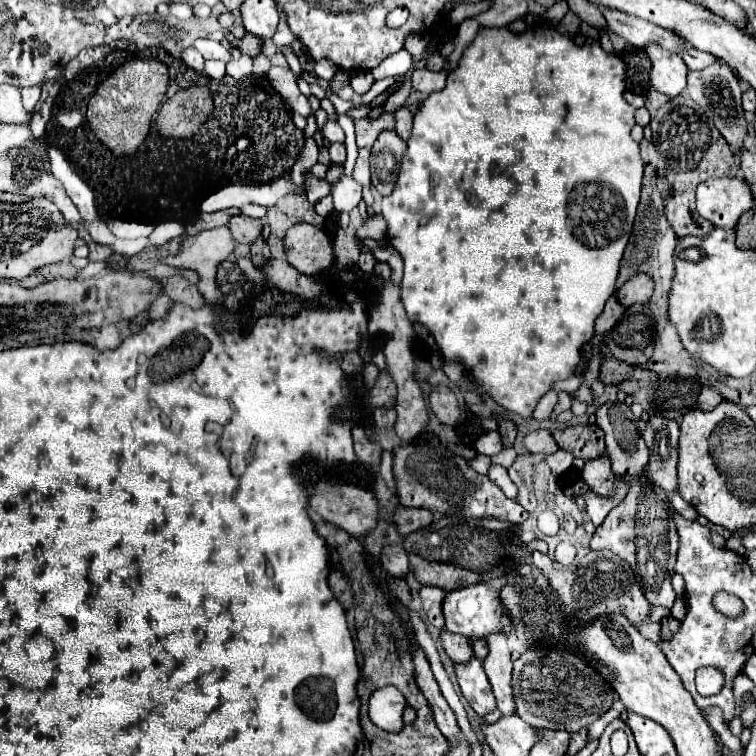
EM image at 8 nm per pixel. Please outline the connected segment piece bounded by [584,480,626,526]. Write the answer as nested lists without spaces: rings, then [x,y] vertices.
[[[622,480],[616,482],[616,492],[610,498],[594,494],[594,492],[584,492],[584,498],[586,498],[586,504],[588,504],[586,512],[588,512],[590,520],[594,522],[594,526],[600,526],[604,522],[608,512],[624,498],[624,494],[626,494],[626,484]]]

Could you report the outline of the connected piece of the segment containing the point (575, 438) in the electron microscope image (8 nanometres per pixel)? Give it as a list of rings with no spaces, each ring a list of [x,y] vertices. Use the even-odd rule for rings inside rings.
[[[566,426],[566,428],[554,428],[552,436],[556,438],[558,446],[562,450],[574,452],[576,458],[592,460],[604,454],[604,432],[600,426]]]

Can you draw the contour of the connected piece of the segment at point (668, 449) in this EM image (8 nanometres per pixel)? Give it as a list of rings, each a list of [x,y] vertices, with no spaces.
[[[652,414],[642,432],[646,446],[650,448],[650,464],[646,478],[658,488],[670,492],[676,490],[676,462],[678,462],[678,422],[664,418],[662,414]]]

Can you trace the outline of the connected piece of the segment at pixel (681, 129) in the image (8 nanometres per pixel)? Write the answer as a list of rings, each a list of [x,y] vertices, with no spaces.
[[[652,88],[646,96],[646,108],[652,114],[652,144],[660,152],[658,174],[662,178],[662,200],[666,208],[666,218],[678,240],[684,236],[704,236],[714,226],[712,222],[700,218],[700,214],[696,212],[696,186],[708,178],[736,176],[740,168],[738,158],[736,154],[732,154],[728,142],[720,136],[712,120],[686,94],[668,98]]]

